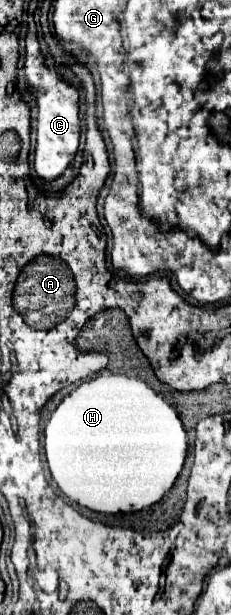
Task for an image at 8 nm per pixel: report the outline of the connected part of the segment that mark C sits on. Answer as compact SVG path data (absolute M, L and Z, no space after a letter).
M28 43L24 71L26 71L26 81L34 89L36 103L38 103L38 145L36 145L36 153L34 153L34 169L42 179L52 181L62 175L62 171L72 163L72 159L78 151L78 143L80 143L78 101L80 101L80 95L74 85L70 85L56 71L48 69L44 65L44 57L40 53L38 43L34 43L34 45Z

